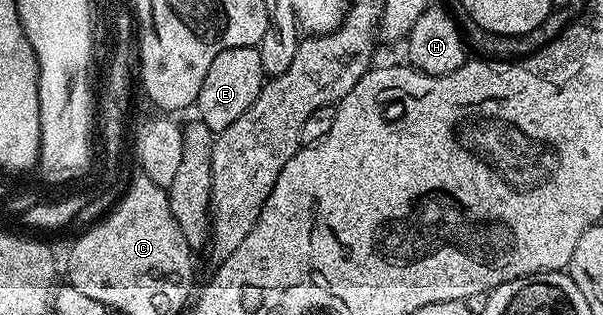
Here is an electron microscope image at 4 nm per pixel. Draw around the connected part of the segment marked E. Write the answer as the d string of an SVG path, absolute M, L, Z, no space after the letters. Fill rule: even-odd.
M256 46L243 48L227 48L227 52L219 52L215 60L211 60L211 68L207 68L207 76L203 76L203 88L199 88L199 96L195 103L196 117L208 130L220 132L226 130L251 104L255 104L267 81L263 68L263 60L259 60Z

